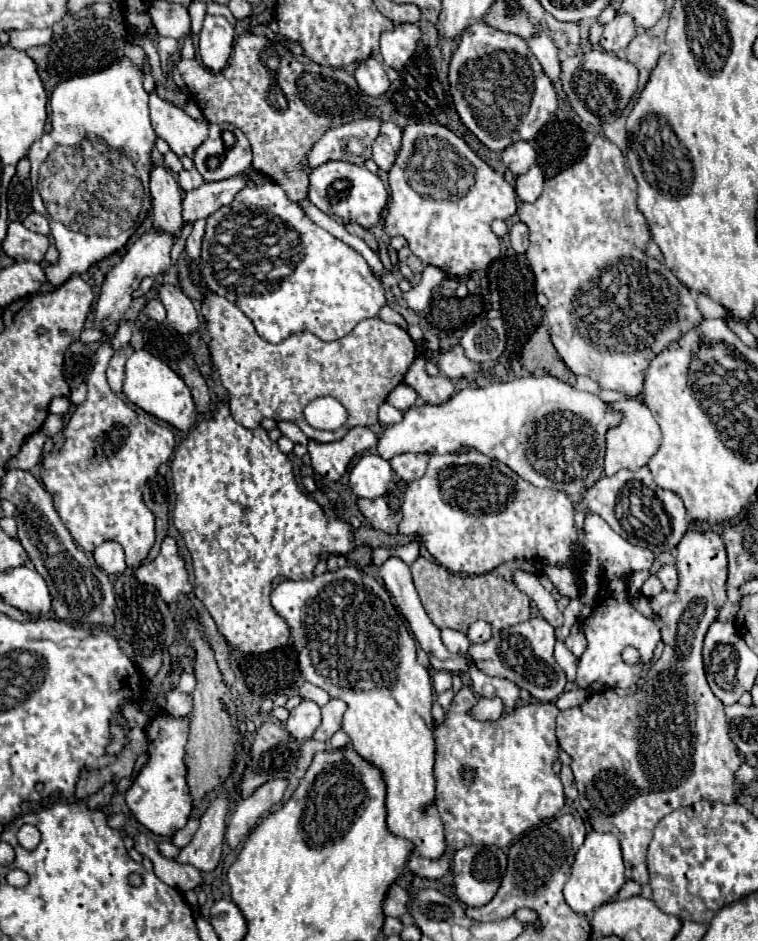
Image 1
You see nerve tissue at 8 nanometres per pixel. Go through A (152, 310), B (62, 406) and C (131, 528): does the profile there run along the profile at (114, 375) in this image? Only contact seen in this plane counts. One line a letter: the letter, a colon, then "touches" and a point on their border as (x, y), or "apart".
A: apart
B: apart
C: touches (106, 377)

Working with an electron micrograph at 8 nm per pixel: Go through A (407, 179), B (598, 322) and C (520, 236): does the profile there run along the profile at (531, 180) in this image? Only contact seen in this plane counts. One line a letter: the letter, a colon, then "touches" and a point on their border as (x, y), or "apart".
A: touches (516, 194)
B: touches (537, 198)
C: apart

